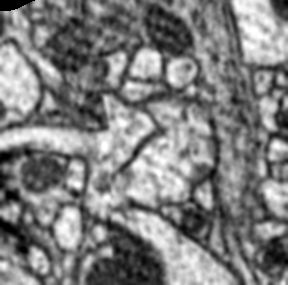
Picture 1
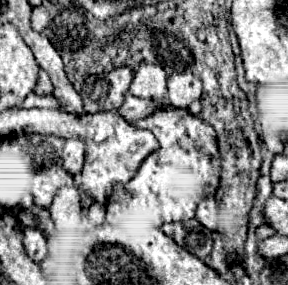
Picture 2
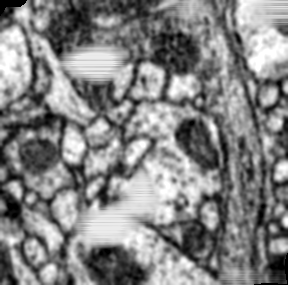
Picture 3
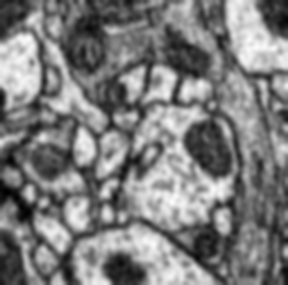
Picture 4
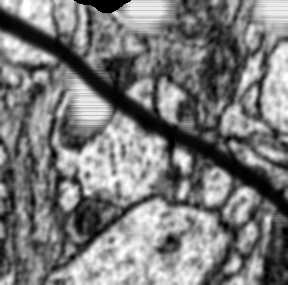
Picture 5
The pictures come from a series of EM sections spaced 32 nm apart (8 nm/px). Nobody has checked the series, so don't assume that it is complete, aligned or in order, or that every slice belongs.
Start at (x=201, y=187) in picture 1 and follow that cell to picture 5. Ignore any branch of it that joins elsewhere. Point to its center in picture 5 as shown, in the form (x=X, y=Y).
(x=68, y=195)

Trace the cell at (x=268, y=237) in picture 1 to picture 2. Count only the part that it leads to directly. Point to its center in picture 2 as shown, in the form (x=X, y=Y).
(x=279, y=246)

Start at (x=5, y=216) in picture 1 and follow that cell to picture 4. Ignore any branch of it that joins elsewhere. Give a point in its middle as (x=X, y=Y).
(x=29, y=196)

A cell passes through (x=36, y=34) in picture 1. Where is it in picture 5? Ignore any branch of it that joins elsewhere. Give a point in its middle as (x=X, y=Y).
(x=253, y=32)

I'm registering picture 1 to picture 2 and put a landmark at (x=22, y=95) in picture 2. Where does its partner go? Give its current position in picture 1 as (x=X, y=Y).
(x=25, y=113)

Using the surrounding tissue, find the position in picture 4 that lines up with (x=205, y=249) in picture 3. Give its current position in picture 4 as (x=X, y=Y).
(x=217, y=254)

